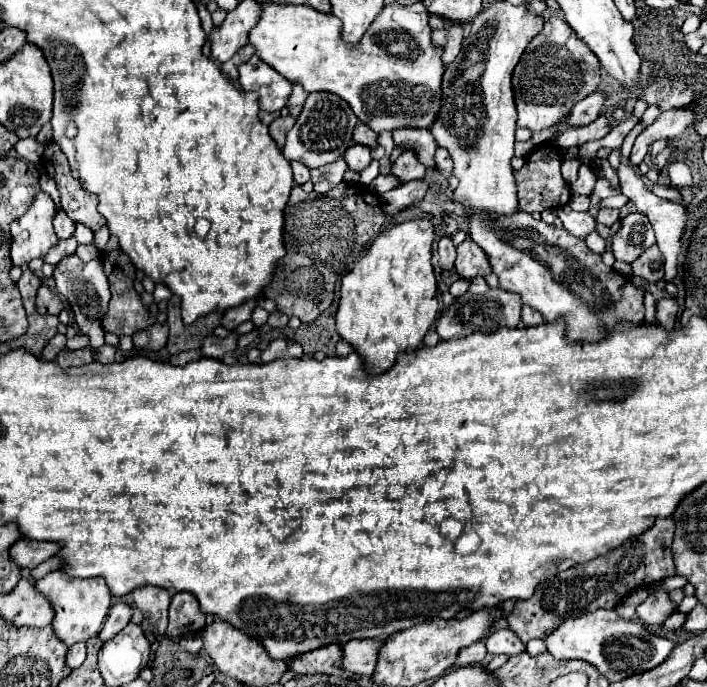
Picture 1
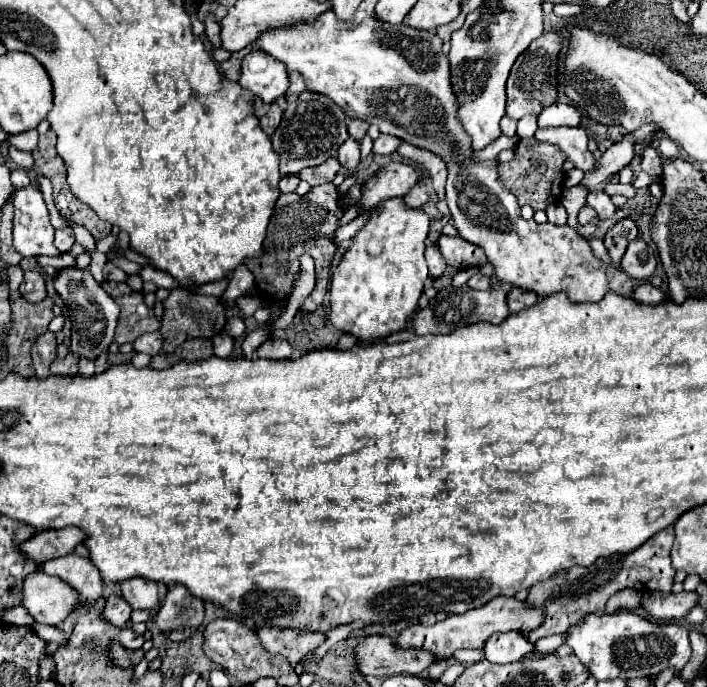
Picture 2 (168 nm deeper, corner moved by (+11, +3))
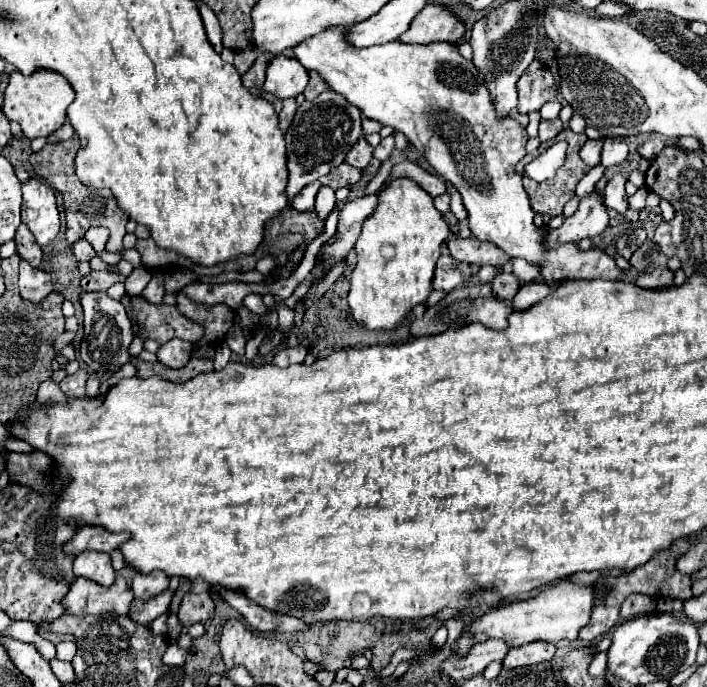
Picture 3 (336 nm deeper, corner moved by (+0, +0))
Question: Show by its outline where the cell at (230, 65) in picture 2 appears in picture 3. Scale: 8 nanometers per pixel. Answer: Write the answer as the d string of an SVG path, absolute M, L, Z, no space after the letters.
M259 55L259 57L255 59L255 63L251 65L251 69L241 75L241 81L243 81L243 85L245 85L247 89L251 89L251 87L261 87L261 85L263 85L267 63L269 63L269 57Z

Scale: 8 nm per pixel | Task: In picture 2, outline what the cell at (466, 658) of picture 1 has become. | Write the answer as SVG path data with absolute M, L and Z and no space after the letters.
M458 650L454 654L454 658L458 662L462 662L462 664L476 664L476 662L480 662L484 658L484 652L482 650Z

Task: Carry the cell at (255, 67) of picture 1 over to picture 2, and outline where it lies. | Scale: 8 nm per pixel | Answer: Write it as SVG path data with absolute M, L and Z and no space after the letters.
M254 50L242 62L240 86L254 92L262 98L262 102L272 104L278 96L286 94L290 80L284 62L264 54L262 50Z

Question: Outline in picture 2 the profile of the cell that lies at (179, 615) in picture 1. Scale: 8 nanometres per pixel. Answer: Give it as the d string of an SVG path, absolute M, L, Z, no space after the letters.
M176 584L168 590L162 610L156 616L156 624L162 632L172 632L180 626L198 628L204 618L204 602L194 598L186 586Z

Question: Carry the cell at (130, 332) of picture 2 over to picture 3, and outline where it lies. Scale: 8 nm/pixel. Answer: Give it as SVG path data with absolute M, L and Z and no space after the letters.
M123 297L121 303L125 305L129 319L133 321L133 329L137 337L143 339L155 339L159 343L167 343L173 337L179 337L183 341L199 341L203 335L203 329L183 317L177 307L171 305L155 305L149 303L143 297Z

